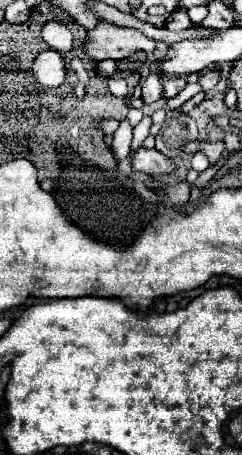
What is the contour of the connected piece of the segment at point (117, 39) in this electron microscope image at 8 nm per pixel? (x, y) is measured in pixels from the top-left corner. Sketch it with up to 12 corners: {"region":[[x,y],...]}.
{"region":[[99,21],[83,51],[93,59],[151,55],[157,41],[137,29]]}

